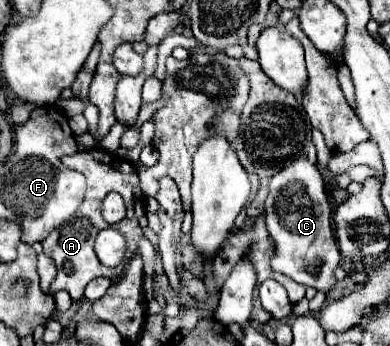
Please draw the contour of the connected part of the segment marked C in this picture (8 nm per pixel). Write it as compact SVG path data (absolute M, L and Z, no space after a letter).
M297 159L271 177L269 197L265 199L265 225L275 241L275 255L271 259L273 271L323 293L335 289L335 269L341 263L341 253L331 227L331 203L325 179L317 165L307 159Z

